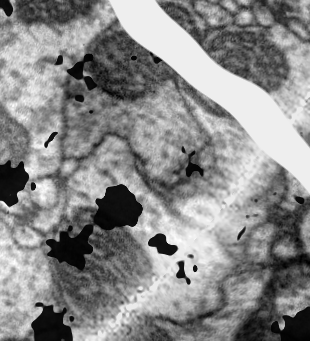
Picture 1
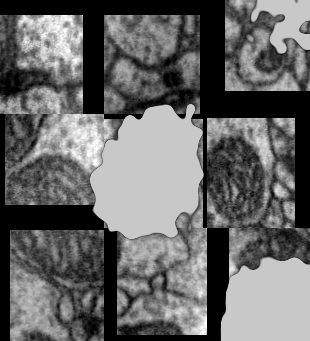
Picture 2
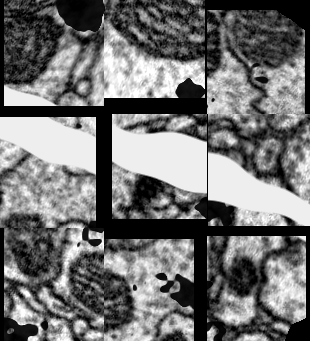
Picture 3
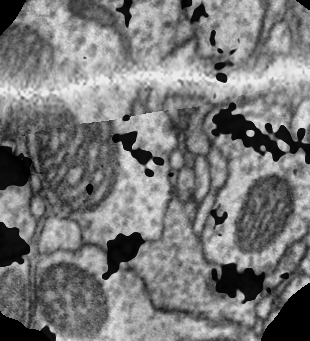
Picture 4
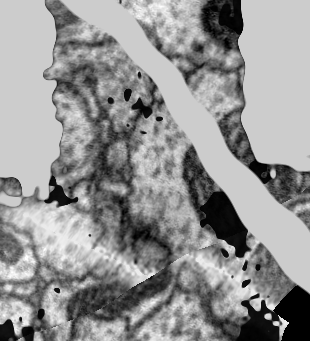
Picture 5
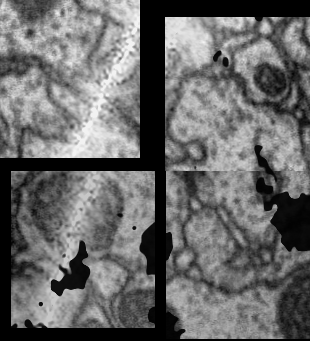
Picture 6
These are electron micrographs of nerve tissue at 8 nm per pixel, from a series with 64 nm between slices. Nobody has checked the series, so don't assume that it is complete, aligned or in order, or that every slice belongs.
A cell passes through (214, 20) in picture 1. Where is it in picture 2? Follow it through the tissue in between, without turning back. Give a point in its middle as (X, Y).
(274, 222)

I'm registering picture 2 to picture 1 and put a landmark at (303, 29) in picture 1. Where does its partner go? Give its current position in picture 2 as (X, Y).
(278, 133)

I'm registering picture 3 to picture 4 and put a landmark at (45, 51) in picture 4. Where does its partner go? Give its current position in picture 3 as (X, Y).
(274, 60)

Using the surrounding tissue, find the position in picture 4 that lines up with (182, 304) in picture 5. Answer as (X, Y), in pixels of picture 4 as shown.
(146, 52)

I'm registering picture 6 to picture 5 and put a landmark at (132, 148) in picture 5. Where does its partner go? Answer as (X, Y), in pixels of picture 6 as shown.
(180, 191)

